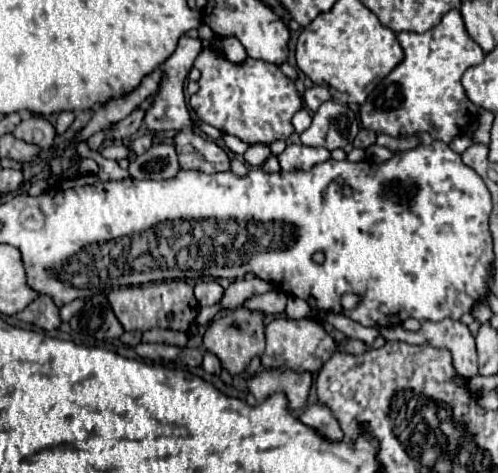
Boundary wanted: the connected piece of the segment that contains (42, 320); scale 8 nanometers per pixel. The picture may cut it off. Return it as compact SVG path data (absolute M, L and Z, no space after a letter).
M39 294L25 310L21 310L17 314L17 318L21 322L29 322L29 324L33 324L45 332L51 332L51 330L59 328L59 324L61 324L59 308L55 306L53 298L45 296L45 294Z

